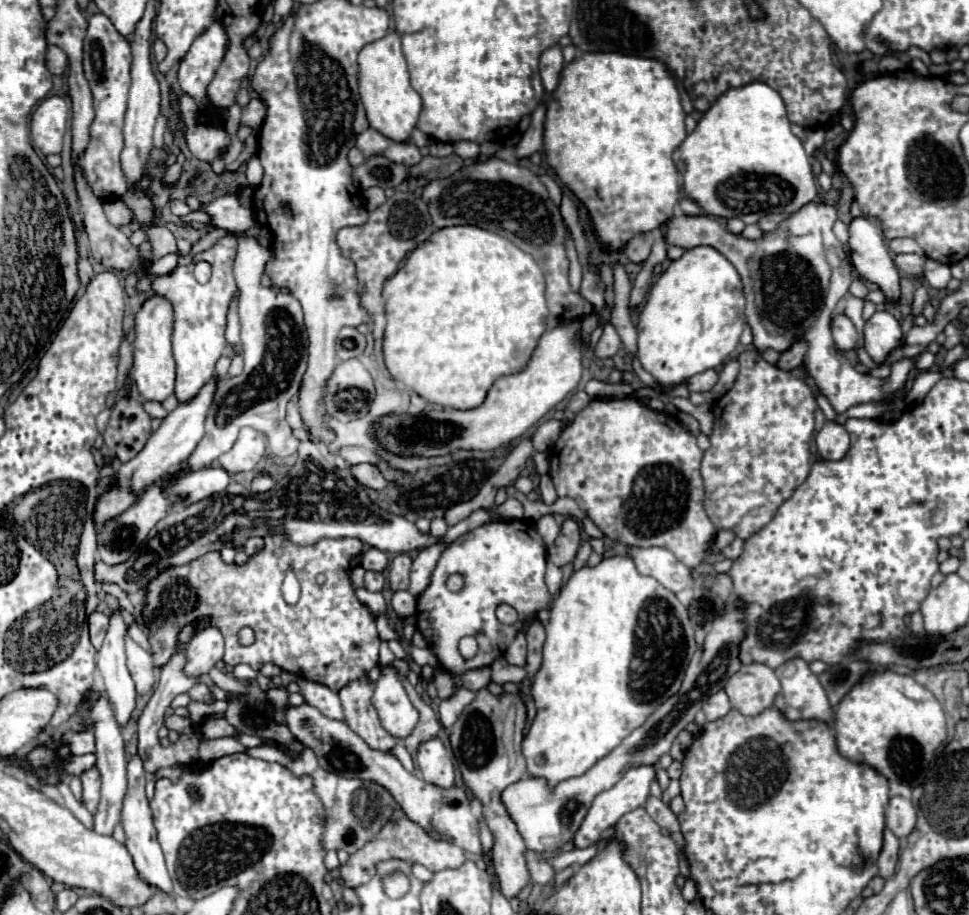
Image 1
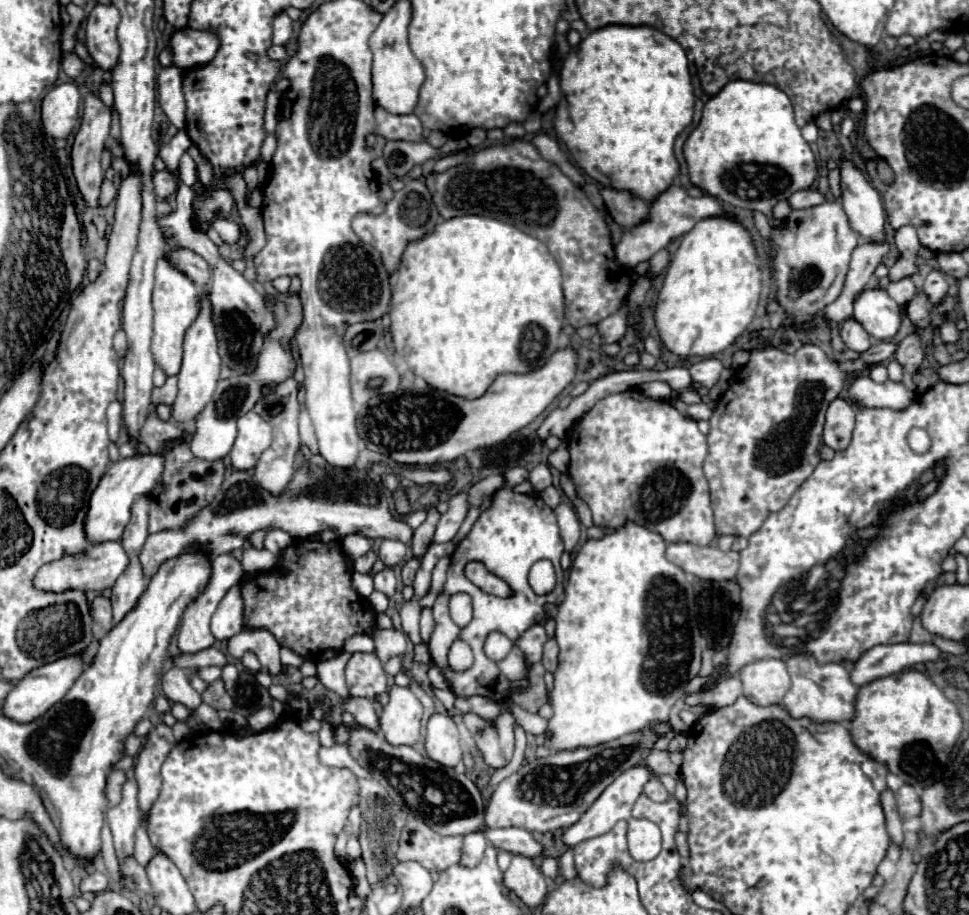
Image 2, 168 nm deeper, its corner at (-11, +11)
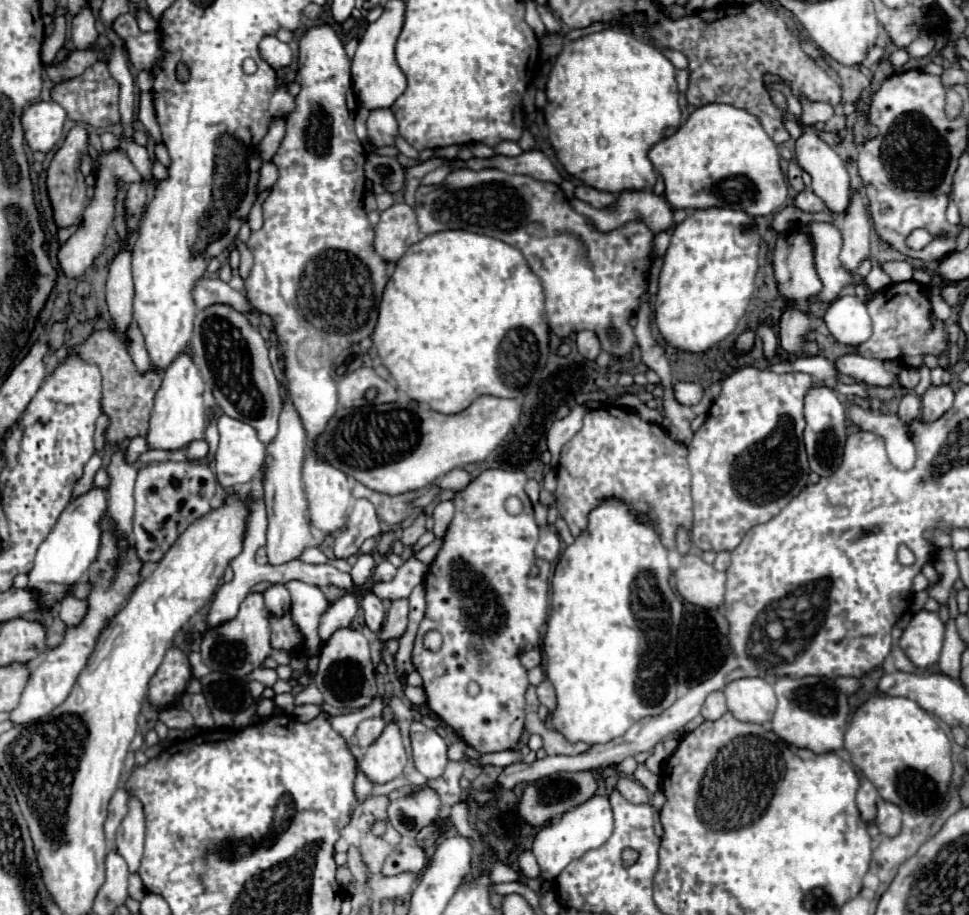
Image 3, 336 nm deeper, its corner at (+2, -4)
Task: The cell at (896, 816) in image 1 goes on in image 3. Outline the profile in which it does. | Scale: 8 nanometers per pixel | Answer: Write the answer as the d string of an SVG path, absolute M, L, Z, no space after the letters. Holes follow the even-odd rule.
M880 799L876 827L882 835L898 835L902 829L902 809L894 807L894 803L886 803L884 799Z

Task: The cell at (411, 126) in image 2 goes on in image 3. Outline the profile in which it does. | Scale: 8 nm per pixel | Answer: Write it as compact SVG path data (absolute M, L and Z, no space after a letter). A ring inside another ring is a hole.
M390 109L370 111L366 127L374 145L394 145L398 137L398 121Z

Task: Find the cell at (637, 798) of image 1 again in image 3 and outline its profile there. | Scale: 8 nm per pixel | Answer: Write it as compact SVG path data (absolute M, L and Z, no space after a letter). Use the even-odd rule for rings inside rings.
M594 795L574 811L568 811L558 821L546 825L540 829L540 833L534 839L532 853L540 865L540 873L544 879L552 881L558 877L558 873L574 859L582 857L586 851L600 847L606 843L606 839L614 831L614 815L610 807L610 799L606 795Z

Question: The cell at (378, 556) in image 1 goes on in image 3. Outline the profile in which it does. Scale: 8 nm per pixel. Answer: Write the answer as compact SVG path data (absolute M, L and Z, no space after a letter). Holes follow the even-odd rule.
M382 559L382 561L376 565L376 569L374 569L374 573L372 573L372 579L374 579L374 581L390 581L394 575L396 575L396 567L394 567L388 559Z

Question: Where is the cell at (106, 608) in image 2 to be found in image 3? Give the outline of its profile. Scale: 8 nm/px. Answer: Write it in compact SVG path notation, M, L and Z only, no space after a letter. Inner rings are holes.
M66 597L60 603L60 619L66 625L78 625L78 623L82 623L84 617L86 617L86 603L84 601L78 601L74 597Z

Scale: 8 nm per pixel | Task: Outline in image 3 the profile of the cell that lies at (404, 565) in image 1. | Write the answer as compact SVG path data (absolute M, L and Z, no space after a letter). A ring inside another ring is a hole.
M420 515L418 519L414 519L414 523L404 529L400 541L402 541L406 547L412 547L412 545L420 539L420 535L426 533L426 525L424 525L424 523L426 523L426 517L424 517L424 515Z

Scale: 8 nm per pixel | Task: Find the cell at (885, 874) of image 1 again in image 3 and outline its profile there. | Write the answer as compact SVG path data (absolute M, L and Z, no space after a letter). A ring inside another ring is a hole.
M864 779L864 781L862 781L862 787L858 789L858 795L856 795L856 805L858 805L860 815L862 815L862 819L864 819L866 823L874 823L876 799L878 799L876 787Z

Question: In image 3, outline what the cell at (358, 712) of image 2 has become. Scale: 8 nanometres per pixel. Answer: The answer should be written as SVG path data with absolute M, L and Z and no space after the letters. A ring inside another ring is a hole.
M364 719L364 721L358 725L354 737L356 737L358 745L360 745L362 749L366 749L368 745L372 745L372 743L378 739L378 735L382 733L382 729L384 729L384 719Z

